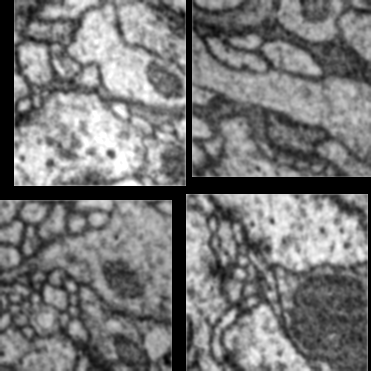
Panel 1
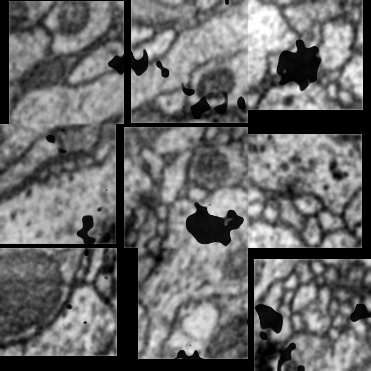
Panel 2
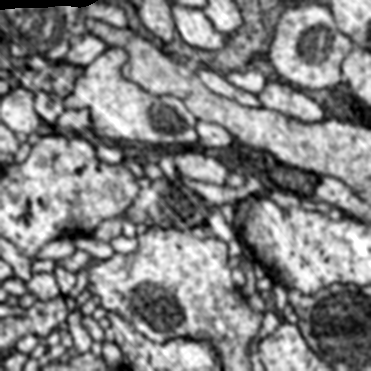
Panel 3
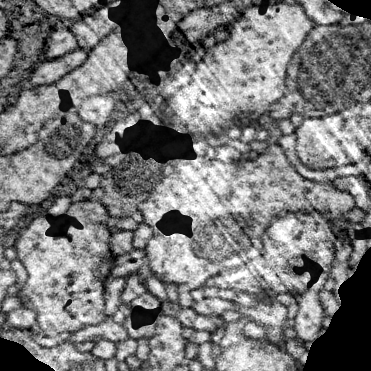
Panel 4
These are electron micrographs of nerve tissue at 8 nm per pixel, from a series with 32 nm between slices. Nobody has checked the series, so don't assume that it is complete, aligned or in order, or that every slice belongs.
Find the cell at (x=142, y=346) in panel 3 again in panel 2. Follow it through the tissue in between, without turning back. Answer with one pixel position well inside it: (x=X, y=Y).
(x=215, y=333)

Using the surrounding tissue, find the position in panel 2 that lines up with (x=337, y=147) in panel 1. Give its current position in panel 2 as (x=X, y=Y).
(x=42, y=144)

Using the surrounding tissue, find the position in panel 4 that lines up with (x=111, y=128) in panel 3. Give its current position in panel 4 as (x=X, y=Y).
(x=40, y=192)

